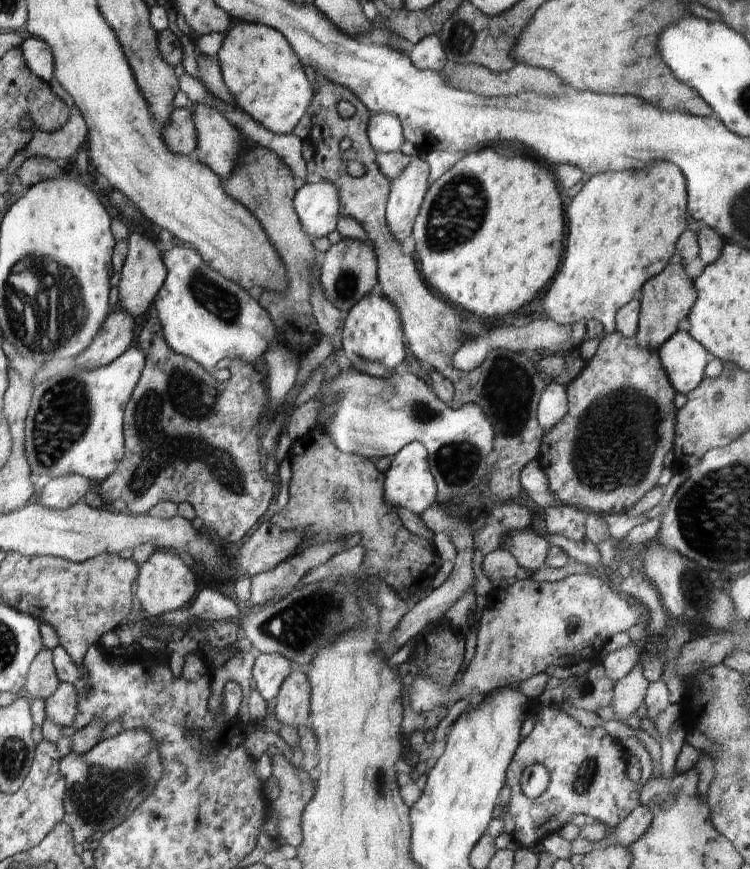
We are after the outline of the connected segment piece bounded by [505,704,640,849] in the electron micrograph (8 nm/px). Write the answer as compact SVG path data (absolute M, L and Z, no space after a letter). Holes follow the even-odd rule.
M557 704L542 706L540 712L534 716L534 720L532 732L520 741L518 750L510 762L505 782L511 788L511 797L505 810L514 816L516 822L512 835L520 847L531 849L552 832L556 832L570 822L572 814L586 814L589 820L600 821L608 827L615 827L640 804L640 789L636 788L637 784L630 780L626 773L628 755L621 746L621 742L610 736L602 726L586 728ZM530 764L544 764L546 770L550 772L550 784L546 792L535 799L528 798L521 789L522 770Z

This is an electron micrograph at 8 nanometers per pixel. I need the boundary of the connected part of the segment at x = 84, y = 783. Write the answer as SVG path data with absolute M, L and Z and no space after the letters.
M136 727L127 731L122 730L116 736L101 740L84 754L71 751L60 759L59 770L67 781L64 808L70 816L69 825L75 834L76 842L82 844L85 840L89 841L96 832L107 833L126 821L155 792L165 768L153 732L146 727Z

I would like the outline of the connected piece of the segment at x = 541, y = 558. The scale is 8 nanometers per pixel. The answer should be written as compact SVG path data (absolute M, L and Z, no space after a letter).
M533 527L524 531L512 531L503 540L502 547L513 554L522 568L533 573L546 568L546 555L551 545L538 529Z

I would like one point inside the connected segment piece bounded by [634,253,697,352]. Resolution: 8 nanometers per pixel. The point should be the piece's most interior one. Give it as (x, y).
(666, 298)

